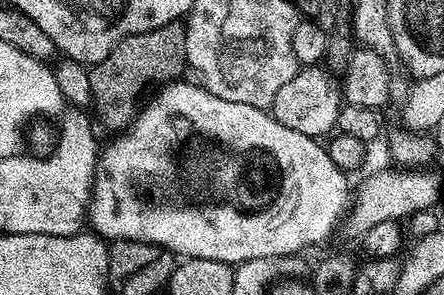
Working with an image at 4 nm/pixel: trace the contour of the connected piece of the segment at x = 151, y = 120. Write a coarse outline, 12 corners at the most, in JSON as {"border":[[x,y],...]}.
{"border":[[162,85],[98,161],[90,227],[230,265],[349,208],[314,136]]}

